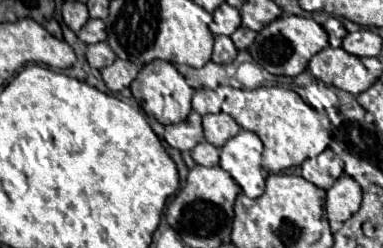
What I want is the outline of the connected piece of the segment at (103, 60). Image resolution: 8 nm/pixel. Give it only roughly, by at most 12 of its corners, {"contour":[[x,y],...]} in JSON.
{"contour":[[105,41],[87,45],[91,67],[103,69],[117,59]]}

